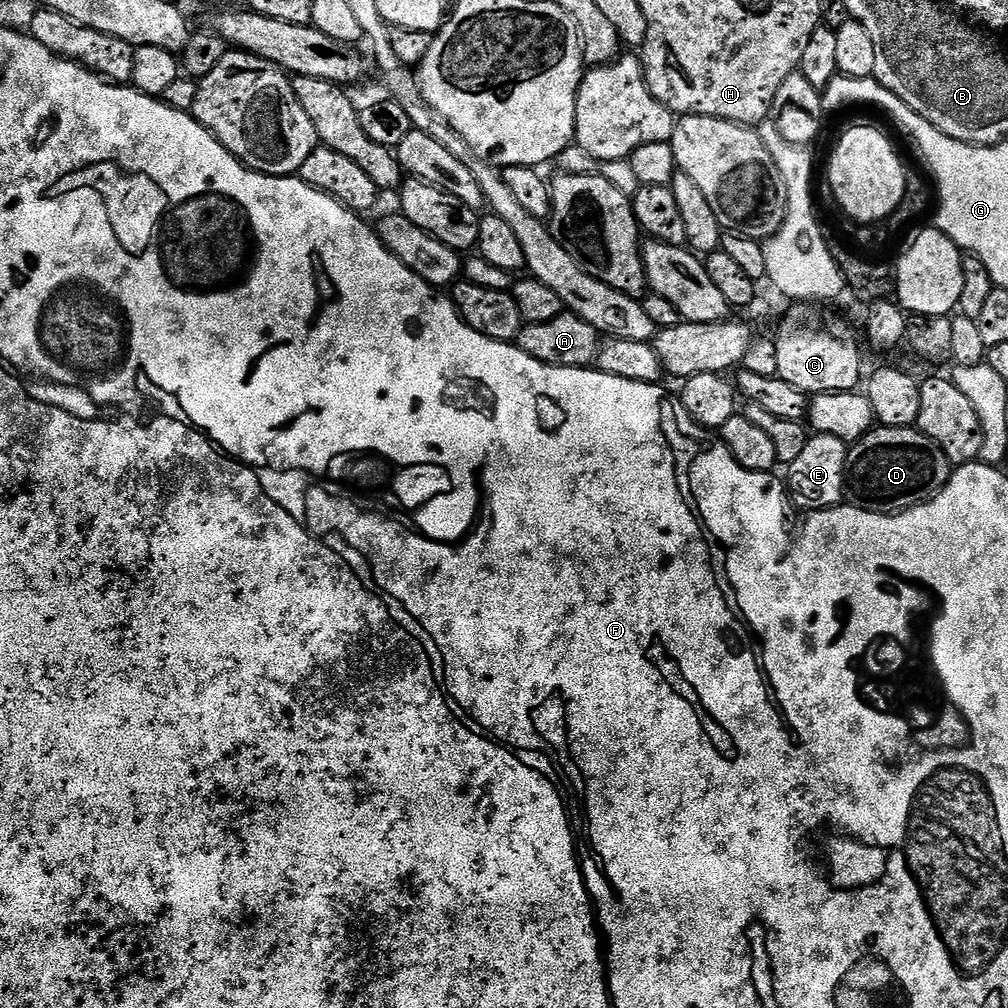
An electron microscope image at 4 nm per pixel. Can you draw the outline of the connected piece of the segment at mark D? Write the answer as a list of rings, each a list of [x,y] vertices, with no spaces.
[[[876,426],[849,447],[846,496],[855,507],[867,512],[899,514],[934,499],[944,489],[946,482],[952,477],[953,471],[954,465],[946,458],[946,454],[942,454],[939,446],[930,438],[926,438],[926,434],[922,434],[919,428],[915,426],[910,428]]]

